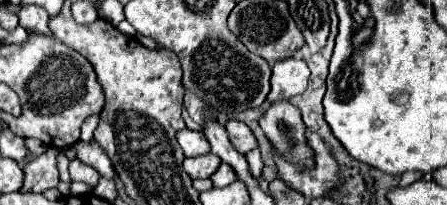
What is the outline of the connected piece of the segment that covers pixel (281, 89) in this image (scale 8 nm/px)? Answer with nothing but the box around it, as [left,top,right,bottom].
[268,57,310,101]

